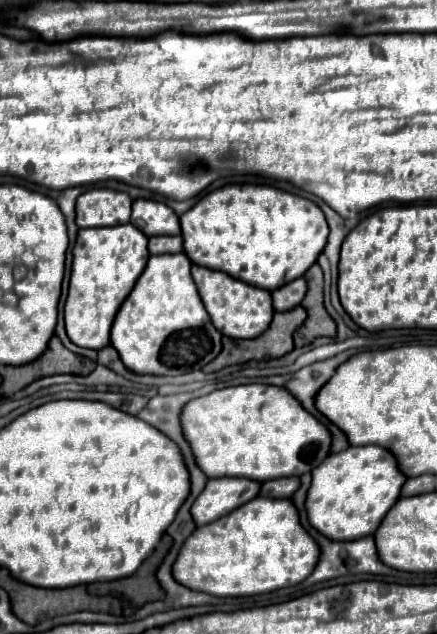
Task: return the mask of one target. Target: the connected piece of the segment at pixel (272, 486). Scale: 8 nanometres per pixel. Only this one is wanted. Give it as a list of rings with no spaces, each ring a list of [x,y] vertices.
[[[278,478],[262,484],[260,496],[272,496],[272,498],[290,498],[296,488],[300,486],[298,478]]]

